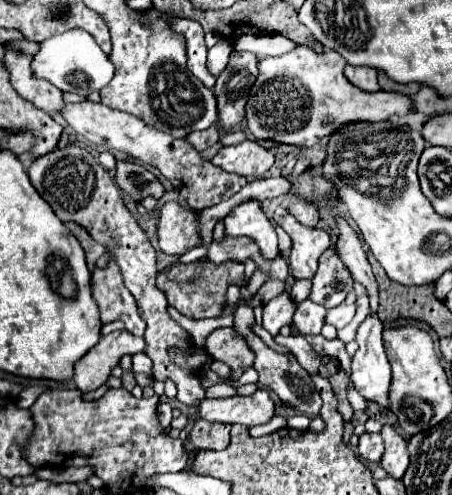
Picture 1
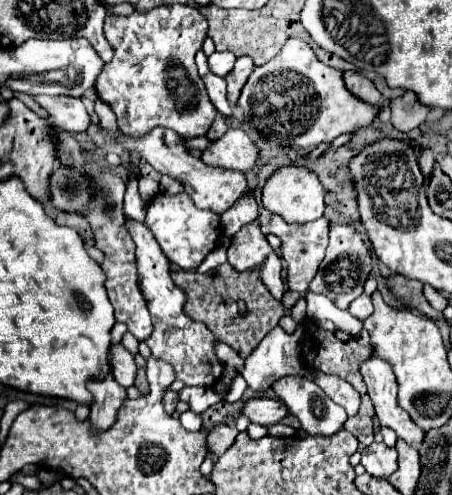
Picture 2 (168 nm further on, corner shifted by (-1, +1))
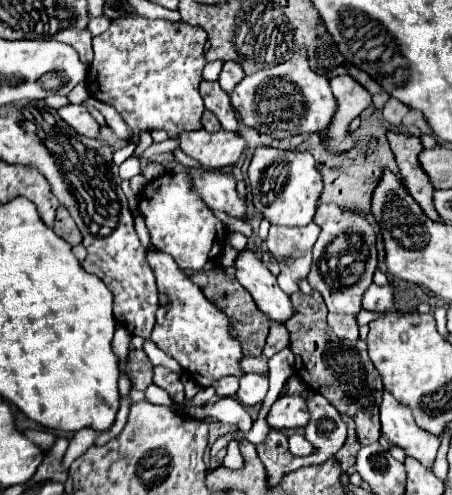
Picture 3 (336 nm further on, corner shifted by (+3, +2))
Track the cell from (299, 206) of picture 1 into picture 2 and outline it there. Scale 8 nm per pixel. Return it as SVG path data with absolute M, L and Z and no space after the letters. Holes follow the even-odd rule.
M290 164L278 168L266 178L262 188L262 206L272 214L282 216L288 224L306 224L324 216L324 186L312 170Z

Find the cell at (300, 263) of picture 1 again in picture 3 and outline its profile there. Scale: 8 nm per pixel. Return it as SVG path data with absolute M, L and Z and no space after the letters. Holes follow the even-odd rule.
M308 223L304 227L270 225L266 245L280 265L278 285L288 295L300 289L298 287L300 279L308 277L312 267L312 247L318 235L320 235L320 227L316 223Z

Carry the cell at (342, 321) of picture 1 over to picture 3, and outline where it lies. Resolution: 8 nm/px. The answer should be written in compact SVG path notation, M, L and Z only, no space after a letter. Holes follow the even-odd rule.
M372 283L362 297L362 309L372 313L384 313L392 309L392 301L394 301L394 289L390 285L378 287Z

